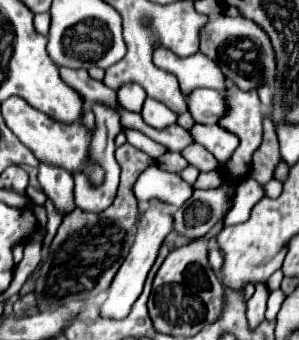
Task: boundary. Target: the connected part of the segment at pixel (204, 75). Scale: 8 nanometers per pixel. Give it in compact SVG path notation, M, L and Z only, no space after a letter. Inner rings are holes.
M157 44L153 50L153 64L165 72L175 74L183 94L189 94L189 90L195 88L213 88L219 92L225 90L225 76L221 74L219 66L211 58L205 58L201 52L179 58L171 50Z

